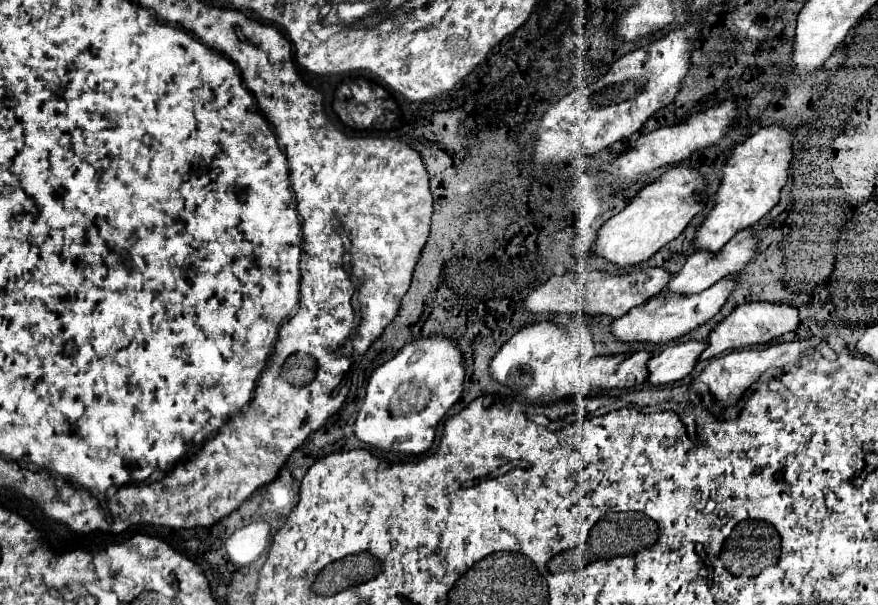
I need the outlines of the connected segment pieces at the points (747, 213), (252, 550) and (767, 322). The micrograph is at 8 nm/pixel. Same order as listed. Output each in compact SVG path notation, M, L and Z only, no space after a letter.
M774 123L762 127L742 145L722 167L722 185L718 189L716 205L706 215L696 231L696 247L720 251L736 231L756 225L780 199L780 191L788 181L788 167L792 163L792 131L786 125Z
M266 521L250 523L238 529L226 541L226 551L230 561L234 561L236 565L250 565L264 553L268 539L270 539L270 525Z
M746 303L736 307L708 337L708 347L702 353L704 359L710 359L714 355L720 355L724 351L734 351L734 349L744 349L752 345L764 345L772 341L774 337L780 337L788 331L796 331L800 325L798 317L798 307L794 305L774 305L774 303Z

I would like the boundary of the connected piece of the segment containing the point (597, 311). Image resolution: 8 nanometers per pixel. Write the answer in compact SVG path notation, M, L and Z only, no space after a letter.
M648 267L642 271L620 273L620 275L592 271L588 275L586 289L584 289L584 297L586 297L584 309L592 315L612 315L614 319L618 319L618 317L626 315L632 307L638 307L644 301L648 301L650 297L654 297L656 293L664 291L670 279L672 279L672 275L664 267Z

